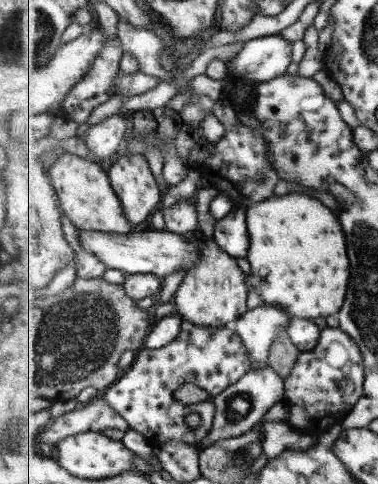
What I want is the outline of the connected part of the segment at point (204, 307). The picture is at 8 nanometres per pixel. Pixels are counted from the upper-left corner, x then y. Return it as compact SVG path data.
M214 235L201 237L199 240L199 260L196 269L185 274L183 282L174 294L174 305L171 309L183 321L218 331L233 326L248 312L247 275L240 269L238 261L230 255L217 241Z

